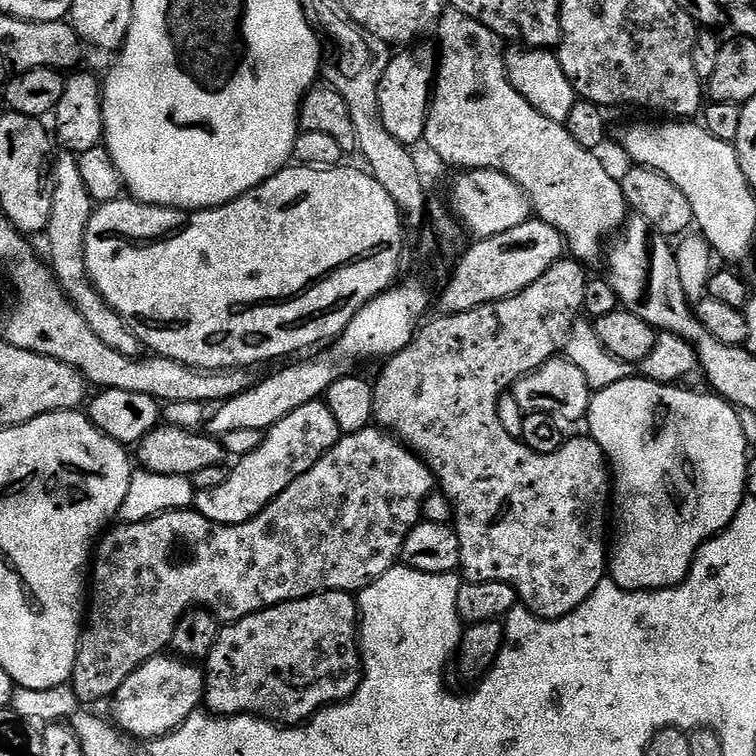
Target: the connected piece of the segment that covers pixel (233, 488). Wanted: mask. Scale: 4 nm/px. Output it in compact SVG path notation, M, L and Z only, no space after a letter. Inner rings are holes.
M323 399L298 406L286 418L282 418L264 432L264 441L253 452L239 457L236 465L228 468L228 477L222 486L197 492L195 511L200 512L212 524L241 524L264 512L302 474L310 471L324 455L340 441L342 433L334 414L330 414Z

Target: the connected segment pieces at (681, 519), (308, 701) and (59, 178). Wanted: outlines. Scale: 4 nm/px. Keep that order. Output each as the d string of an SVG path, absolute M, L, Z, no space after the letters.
M636 378L631 382L621 382L601 391L598 398L593 399L590 405L590 421L592 420L590 436L598 442L610 465L610 500L614 505L614 528L616 524L616 533L613 536L611 533L610 536L610 555L606 572L619 588L625 588L627 592L656 592L660 588L673 588L674 585L680 584L692 569L696 551L707 540L723 532L746 498L746 474L750 459L747 452L750 451L750 445L747 438L741 435L739 411L727 400L711 391L695 392L692 388L680 387L684 386L677 386L675 383L659 384L656 381Z
M319 592L301 600L291 600L285 604L276 604L272 608L263 608L261 612L250 614L241 620L221 627L218 638L210 650L204 672L204 699L207 711L213 716L258 716L261 720L270 720L277 726L295 726L328 707L350 700L360 685L362 665L360 662L360 645L358 643L358 604L351 592Z
M60 154L55 157L54 167L54 203L50 209L50 222L46 229L48 236L48 256L52 273L60 284L60 289L68 297L69 302L86 318L86 326L94 330L96 337L110 350L116 350L126 358L140 358L146 349L138 337L128 329L128 324L119 314L105 302L102 294L94 286L88 276L88 267L84 261L84 235L94 211L94 202L90 198L90 190L86 190L82 182L82 174L78 170L76 156Z

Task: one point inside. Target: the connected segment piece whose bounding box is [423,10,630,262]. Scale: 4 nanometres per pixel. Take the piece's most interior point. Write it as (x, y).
(476, 119)

